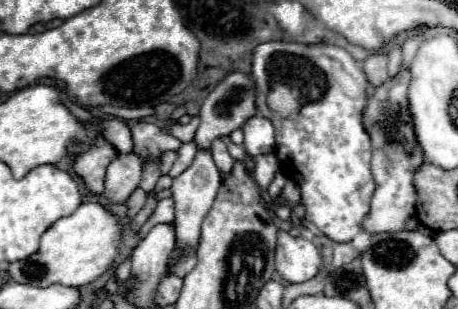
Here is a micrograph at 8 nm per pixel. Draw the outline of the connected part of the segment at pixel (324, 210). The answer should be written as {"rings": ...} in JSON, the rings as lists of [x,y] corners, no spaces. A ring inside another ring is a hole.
{"rings":[[[265,42],[265,44],[259,44],[255,48],[255,52],[253,52],[253,70],[251,70],[251,76],[253,76],[255,88],[257,88],[257,100],[255,100],[257,112],[261,116],[269,118],[273,122],[275,130],[277,130],[277,158],[281,160],[283,174],[301,188],[301,196],[303,196],[301,202],[307,208],[305,218],[309,222],[313,222],[333,242],[349,242],[349,240],[353,240],[361,232],[361,222],[363,222],[363,218],[369,212],[369,202],[371,202],[371,196],[373,196],[373,190],[375,190],[375,182],[373,182],[373,174],[371,174],[371,138],[369,138],[369,134],[365,132],[365,126],[363,126],[363,110],[365,110],[365,104],[367,104],[367,76],[365,76],[365,72],[347,54],[347,50],[343,50],[339,46],[329,46],[329,44],[307,46],[307,44],[297,44],[297,42]],[[275,82],[289,82],[291,86],[299,86],[301,90],[305,90],[305,94],[303,94],[303,106],[301,106],[301,110],[293,118],[279,118],[279,114],[273,112],[273,110],[269,110],[269,106],[265,104],[267,92],[269,92],[271,84],[275,84]]]}

